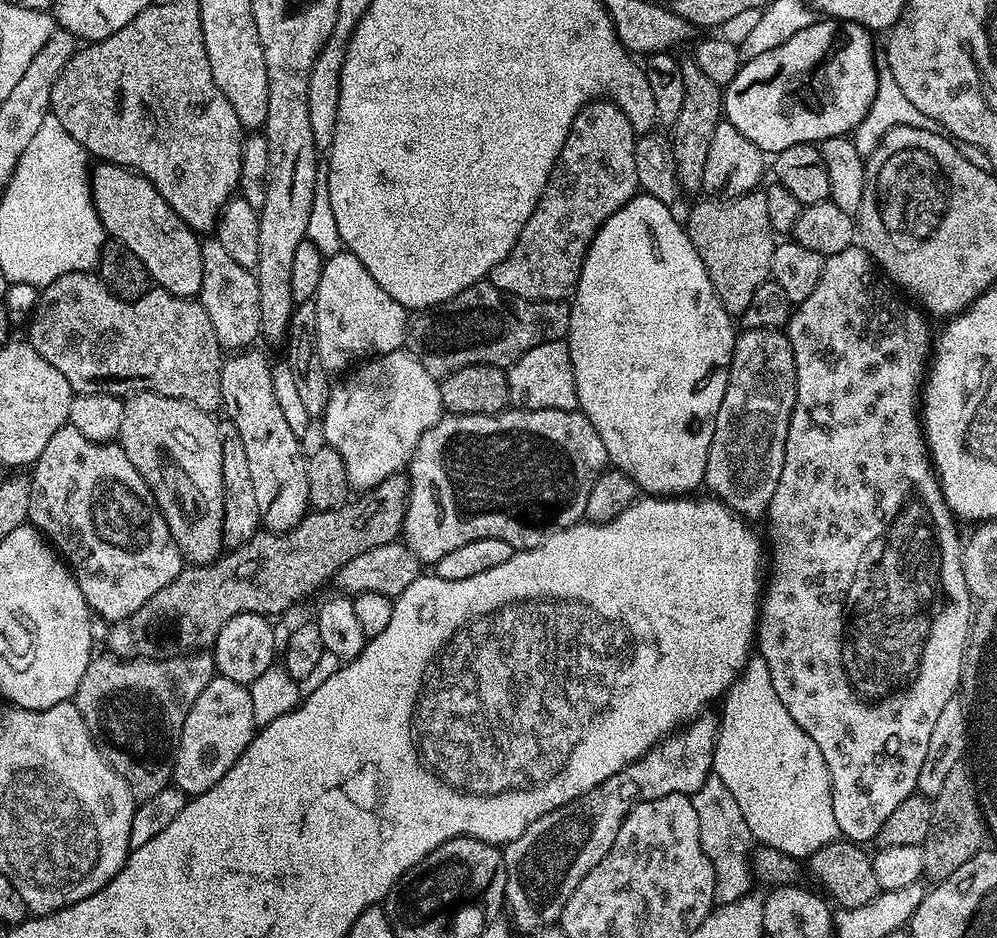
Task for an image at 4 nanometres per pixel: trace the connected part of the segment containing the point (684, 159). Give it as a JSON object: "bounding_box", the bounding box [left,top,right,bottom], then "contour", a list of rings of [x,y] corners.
{"bounding_box":[670,62,722,192],"contour":[[[694,62],[681,63],[680,73],[686,94],[682,97],[682,111],[670,126],[670,164],[674,169],[675,183],[680,183],[686,191],[692,192],[704,183],[704,166],[706,154],[710,152],[710,138],[722,122],[722,88],[706,78],[706,74]]]}

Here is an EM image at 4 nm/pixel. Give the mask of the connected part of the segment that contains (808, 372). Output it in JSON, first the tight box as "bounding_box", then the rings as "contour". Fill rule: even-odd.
{"bounding_box":[755,246,972,846],"contour":[[[853,246],[844,250],[838,250],[838,254],[827,257],[822,266],[822,278],[818,278],[818,286],[814,286],[814,294],[810,294],[810,298],[806,298],[802,303],[795,305],[794,311],[788,317],[786,325],[786,335],[790,346],[794,350],[794,366],[796,367],[796,401],[794,402],[794,410],[790,418],[790,430],[788,431],[788,441],[786,442],[786,450],[784,451],[784,461],[782,462],[782,478],[778,478],[778,486],[774,490],[774,498],[770,498],[770,506],[766,513],[766,521],[768,520],[768,536],[772,539],[772,548],[770,544],[770,564],[772,560],[772,577],[767,577],[766,583],[762,588],[760,597],[760,614],[756,625],[755,643],[758,645],[758,654],[766,662],[766,666],[770,666],[770,682],[774,682],[774,690],[778,693],[778,698],[782,698],[782,706],[786,706],[786,710],[790,714],[790,718],[794,718],[794,722],[798,722],[798,726],[802,726],[802,730],[814,742],[814,746],[818,746],[818,750],[822,750],[822,758],[824,759],[824,769],[828,771],[828,783],[832,785],[832,801],[834,802],[834,822],[838,822],[838,830],[840,836],[845,840],[851,840],[852,843],[861,846],[867,845],[869,842],[875,841],[878,830],[882,830],[882,822],[886,822],[886,818],[890,818],[890,813],[894,811],[901,802],[906,802],[908,796],[916,792],[916,783],[918,782],[918,770],[922,770],[922,762],[926,759],[926,749],[930,743],[930,733],[934,730],[934,725],[937,721],[936,715],[942,712],[946,706],[946,702],[950,702],[952,696],[955,695],[959,686],[960,675],[962,674],[962,666],[964,665],[964,657],[960,653],[961,644],[968,636],[969,630],[972,629],[972,599],[968,593],[966,586],[966,574],[964,573],[964,558],[962,555],[962,536],[956,533],[957,521],[954,519],[948,503],[944,501],[944,492],[940,489],[940,478],[936,474],[936,469],[933,468],[931,459],[928,455],[928,445],[924,439],[922,431],[922,416],[918,411],[918,405],[922,400],[922,381],[926,376],[926,365],[930,360],[930,353],[934,348],[934,332],[928,329],[929,317],[925,315],[919,307],[911,308],[907,304],[907,299],[899,300],[895,296],[897,293],[882,279],[881,273],[878,271],[878,265],[869,252],[863,246]]]}

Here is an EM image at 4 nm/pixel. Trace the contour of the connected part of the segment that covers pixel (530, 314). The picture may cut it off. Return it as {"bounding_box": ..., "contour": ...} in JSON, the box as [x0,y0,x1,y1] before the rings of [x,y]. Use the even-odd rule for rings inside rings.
{"bounding_box":[406,282,570,378],"contour":[[[481,282],[462,290],[452,300],[436,304],[432,308],[417,311],[407,325],[406,348],[432,376],[443,378],[462,366],[489,364],[495,368],[507,369],[526,350],[542,346],[546,342],[564,340],[570,326],[570,308],[567,303],[555,300],[521,300],[518,296],[498,290],[490,282]]]}

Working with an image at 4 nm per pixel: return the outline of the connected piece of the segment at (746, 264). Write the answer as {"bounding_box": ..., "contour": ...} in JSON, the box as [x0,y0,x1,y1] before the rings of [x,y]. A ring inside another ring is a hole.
{"bounding_box":[686,190,778,318],"contour":[[[753,190],[744,196],[731,198],[704,198],[692,208],[686,219],[688,237],[698,250],[698,258],[710,274],[710,282],[726,309],[733,318],[743,317],[754,290],[772,274],[772,255],[778,243],[770,226],[770,214],[766,211],[764,192]]]}

